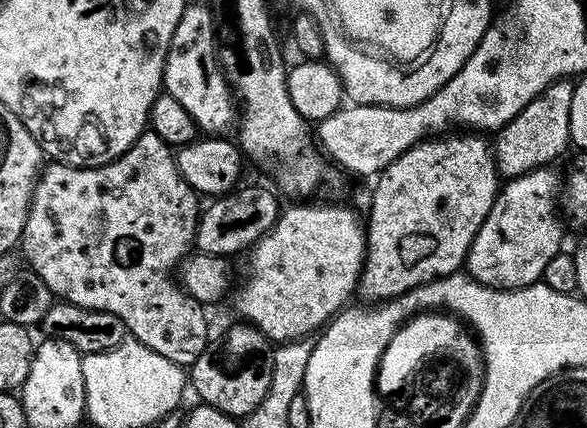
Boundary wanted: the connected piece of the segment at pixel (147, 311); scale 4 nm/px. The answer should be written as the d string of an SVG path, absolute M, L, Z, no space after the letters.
M147 129L138 136L138 140L123 155L99 167L73 167L57 161L47 162L34 185L34 195L30 198L30 212L22 230L20 251L26 254L26 259L30 262L29 270L38 275L54 297L89 311L103 311L120 317L120 321L124 321L127 332L133 338L148 345L148 349L156 349L156 353L160 353L160 357L168 357L168 361L186 369L196 361L196 357L200 357L200 353L204 353L204 349L211 342L212 334L210 335L210 327L206 324L206 315L202 312L205 311L203 304L198 303L196 297L192 297L182 288L181 282L175 275L176 268L187 255L191 254L196 243L200 196L197 191L192 189L192 185L188 185L188 181L184 181L174 157L175 152L172 148L155 131Z

